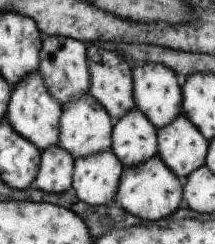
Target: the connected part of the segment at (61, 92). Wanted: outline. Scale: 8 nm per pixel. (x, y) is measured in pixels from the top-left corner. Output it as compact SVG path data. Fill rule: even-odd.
M64 36L44 37L39 50L39 73L48 93L61 105L90 95L91 75L87 64L87 48L84 42Z

